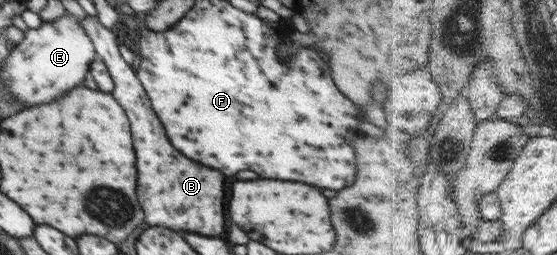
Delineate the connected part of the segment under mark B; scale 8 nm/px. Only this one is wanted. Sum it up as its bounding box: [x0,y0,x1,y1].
[78,17,224,237]

